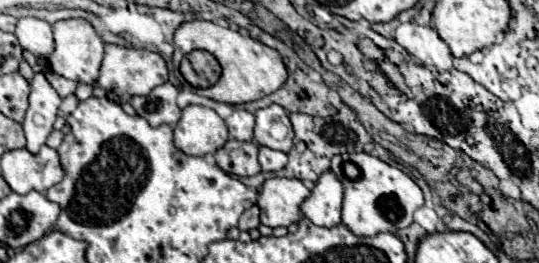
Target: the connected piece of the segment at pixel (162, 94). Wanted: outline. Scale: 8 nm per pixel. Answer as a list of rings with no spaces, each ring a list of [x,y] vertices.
[[[164,83],[146,97],[132,97],[130,105],[154,127],[164,123],[176,125],[182,117],[182,109],[176,105],[176,97],[178,87],[174,87],[172,83]]]

